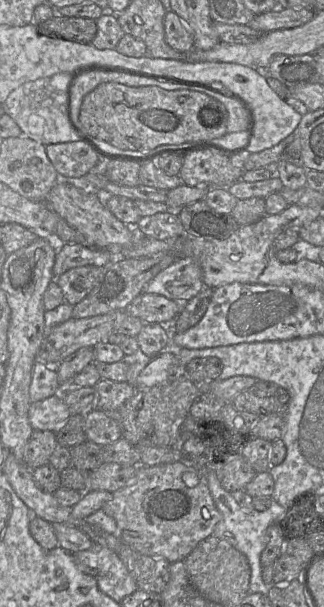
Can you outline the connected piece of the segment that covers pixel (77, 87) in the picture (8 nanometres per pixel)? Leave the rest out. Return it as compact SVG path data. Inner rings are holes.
M89 71L78 75L69 88L69 114L72 124L80 133L85 134L85 129L79 121L83 98L95 87L104 82L117 82L130 87L163 87L157 80L119 72Z

